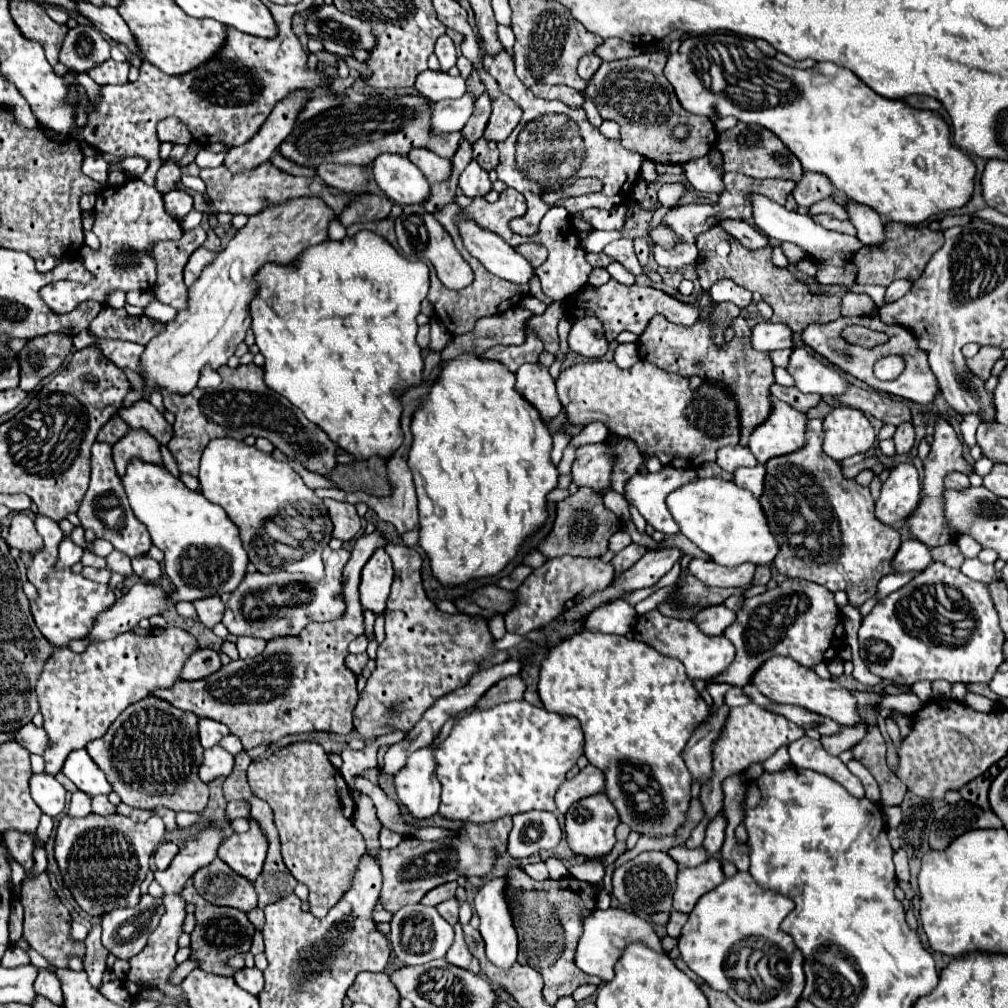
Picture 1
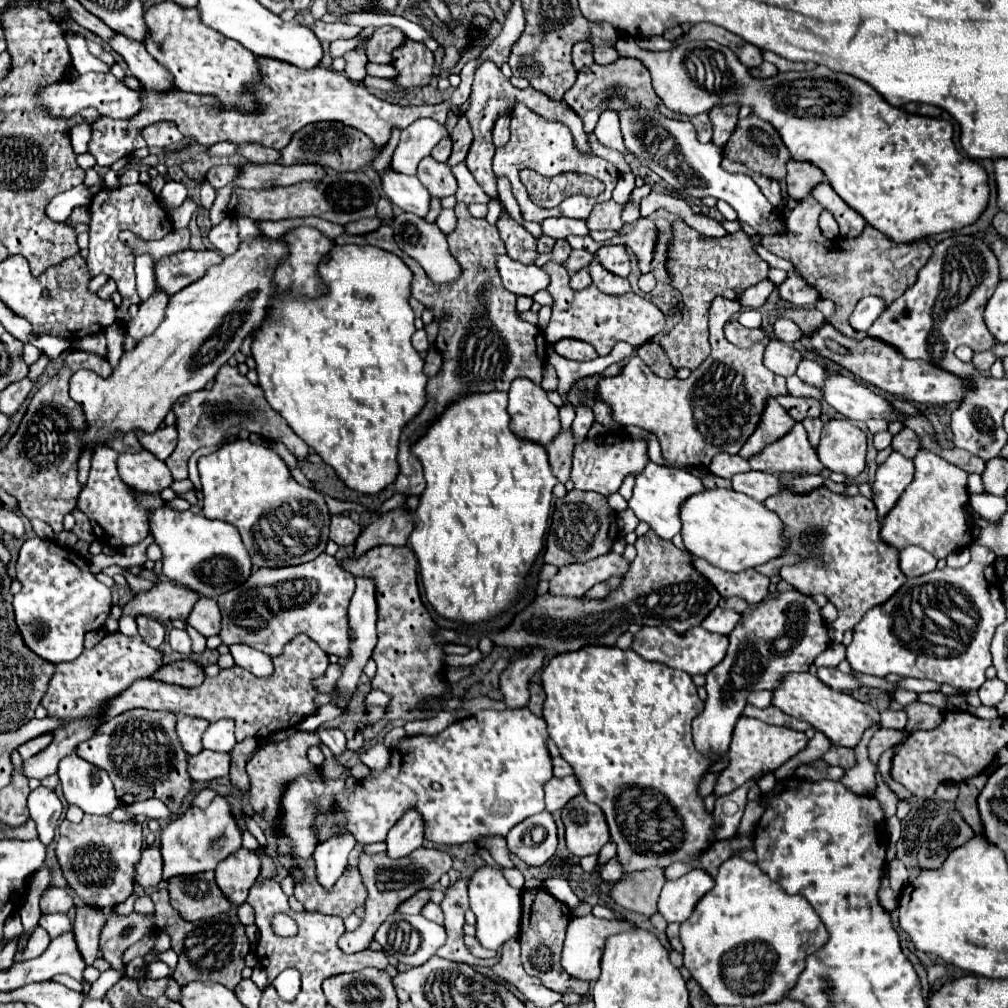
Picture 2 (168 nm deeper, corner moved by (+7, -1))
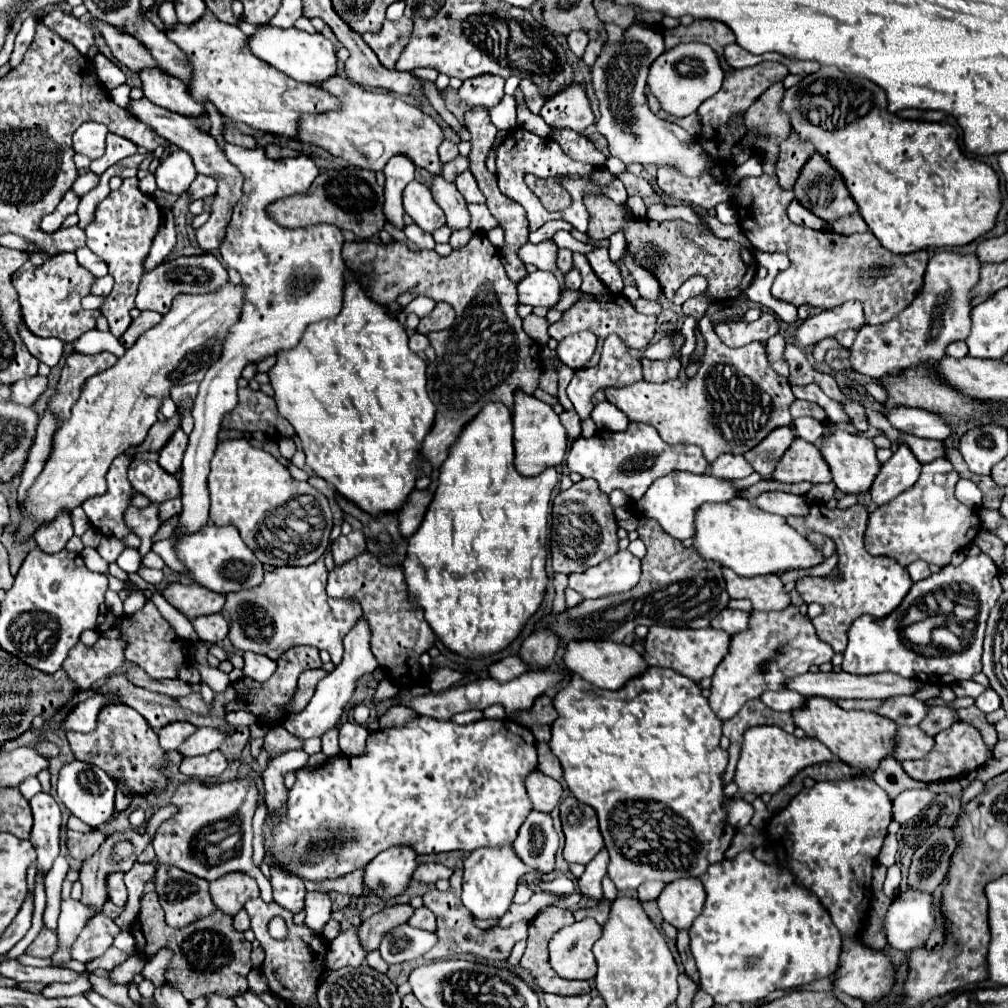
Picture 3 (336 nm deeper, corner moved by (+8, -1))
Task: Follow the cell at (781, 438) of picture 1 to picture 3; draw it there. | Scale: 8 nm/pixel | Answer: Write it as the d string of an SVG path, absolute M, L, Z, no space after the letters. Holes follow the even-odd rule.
M794 438L790 448L778 460L772 476L774 480L786 484L804 482L804 480L812 484L822 484L832 480L828 464L822 460L820 450L814 444L804 442L802 438Z

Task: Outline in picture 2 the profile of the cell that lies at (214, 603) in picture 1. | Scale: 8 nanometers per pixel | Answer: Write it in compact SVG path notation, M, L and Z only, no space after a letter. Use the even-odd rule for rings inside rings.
M203 596L195 604L191 616L187 618L187 624L191 624L197 632L201 632L207 638L219 634L219 628L221 628L221 612L219 612L217 602Z

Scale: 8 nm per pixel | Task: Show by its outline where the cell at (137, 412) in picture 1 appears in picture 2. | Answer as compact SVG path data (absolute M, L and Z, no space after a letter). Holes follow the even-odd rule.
M167 426L165 430L159 428L157 432L153 434L143 434L143 432L135 432L141 446L145 450L151 450L155 458L159 460L167 460L167 456L171 456L171 452L175 450L175 440L177 440L177 432L175 432L175 426Z

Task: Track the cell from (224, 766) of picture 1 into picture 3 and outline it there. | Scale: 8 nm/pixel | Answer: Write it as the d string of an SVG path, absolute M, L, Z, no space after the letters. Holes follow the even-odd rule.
M220 750L202 756L188 756L180 764L180 772L190 778L218 778L226 770L226 758Z

